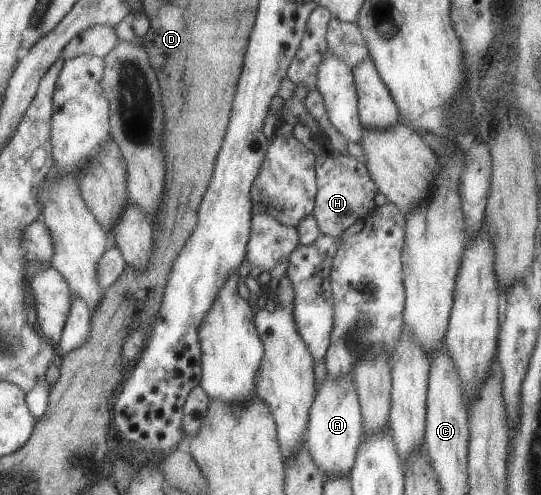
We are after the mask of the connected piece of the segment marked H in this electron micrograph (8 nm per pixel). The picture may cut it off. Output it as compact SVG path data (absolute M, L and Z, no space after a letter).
M298 121L292 127L292 134L315 157L314 174L316 177L315 205L312 215L321 234L339 236L357 221L362 220L374 207L373 197L378 193L375 185L367 175L364 162L359 162L347 153L339 153L331 147L331 141L320 133L312 135L309 128Z

